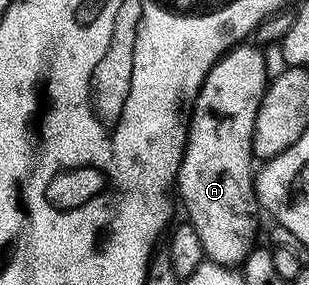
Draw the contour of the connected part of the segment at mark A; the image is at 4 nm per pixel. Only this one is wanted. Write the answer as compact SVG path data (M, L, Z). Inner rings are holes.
M240 44L228 49L207 73L207 79L203 81L189 114L187 149L183 152L183 164L178 176L181 202L187 205L186 217L193 228L197 228L197 236L201 236L204 255L218 266L232 268L243 263L256 245L255 233L259 230L259 218L255 213L261 210L257 201L257 166L253 161L253 147L255 121L259 105L263 102L263 93L267 90L269 73L262 52L251 45Z

